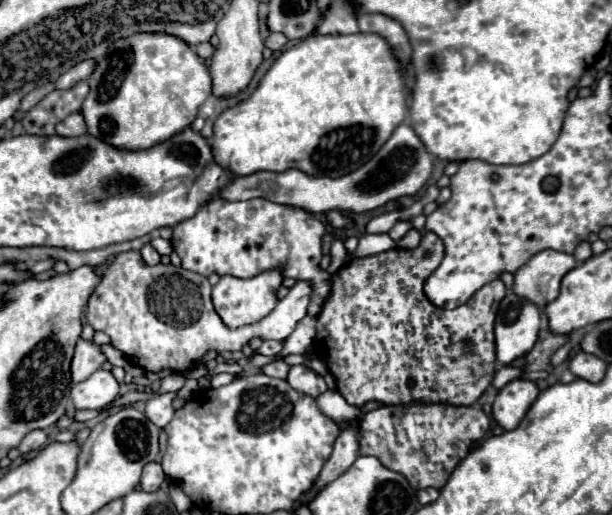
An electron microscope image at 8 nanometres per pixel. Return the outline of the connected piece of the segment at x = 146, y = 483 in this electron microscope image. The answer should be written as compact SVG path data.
M150 462L144 466L142 478L140 478L140 486L144 492L156 492L160 488L162 480L164 480L164 472L158 462Z

